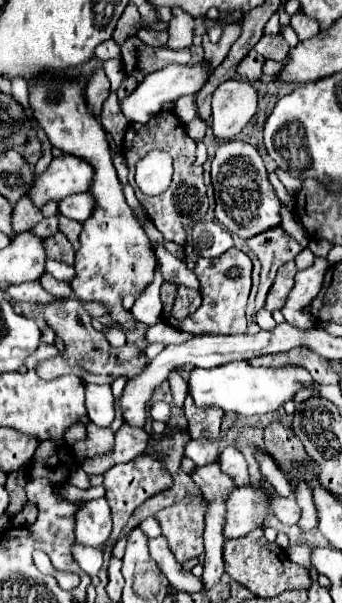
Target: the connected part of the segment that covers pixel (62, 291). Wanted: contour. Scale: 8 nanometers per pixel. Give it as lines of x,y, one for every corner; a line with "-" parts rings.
44,273
44,275
42,275
40,285
42,285
50,295
54,295
54,297
70,297
70,295
72,295
70,283
58,281
58,279
54,279
50,273

